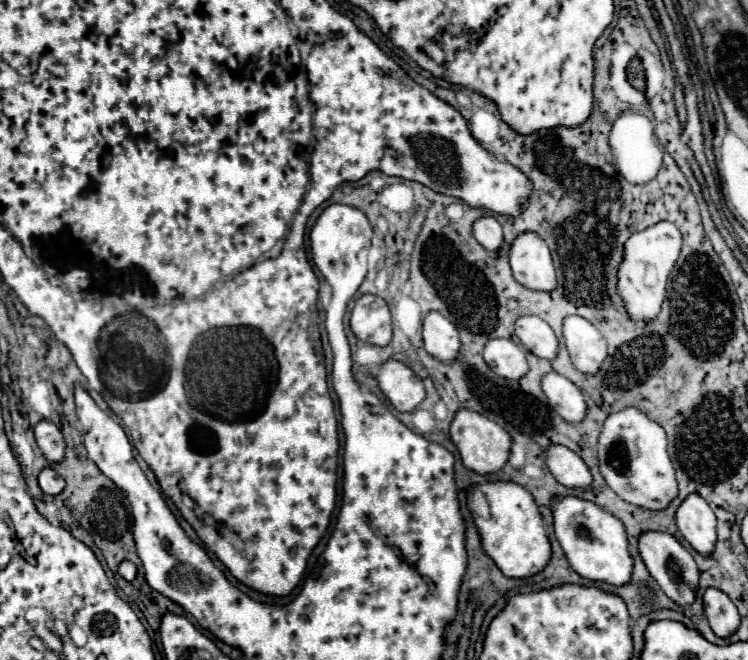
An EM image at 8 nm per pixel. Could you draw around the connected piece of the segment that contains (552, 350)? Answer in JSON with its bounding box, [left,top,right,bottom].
[516,316,558,360]

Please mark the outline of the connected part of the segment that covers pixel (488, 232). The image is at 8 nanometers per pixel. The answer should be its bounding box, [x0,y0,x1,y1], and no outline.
[474,216,504,252]

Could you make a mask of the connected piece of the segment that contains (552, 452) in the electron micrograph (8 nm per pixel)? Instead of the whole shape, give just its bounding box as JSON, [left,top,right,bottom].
[546,446,592,490]

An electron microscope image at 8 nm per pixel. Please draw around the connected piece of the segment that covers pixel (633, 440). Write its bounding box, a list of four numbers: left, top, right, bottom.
[598,408,678,510]

